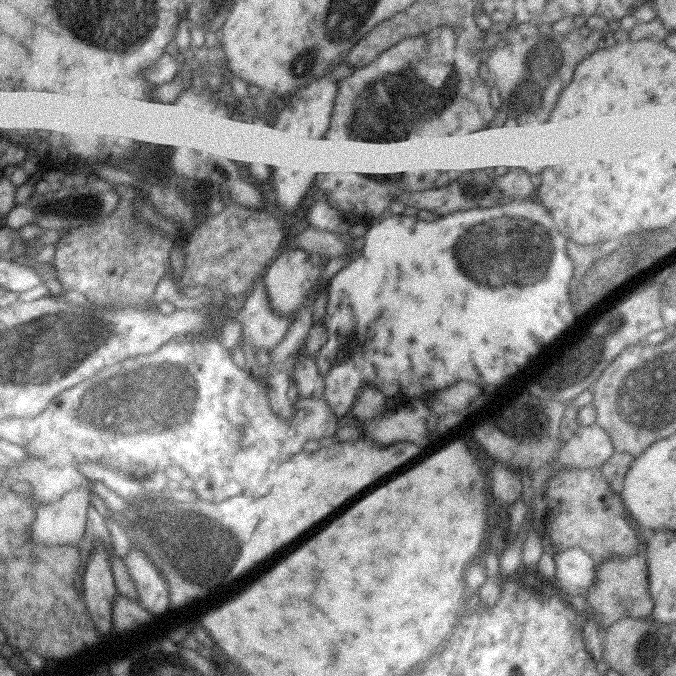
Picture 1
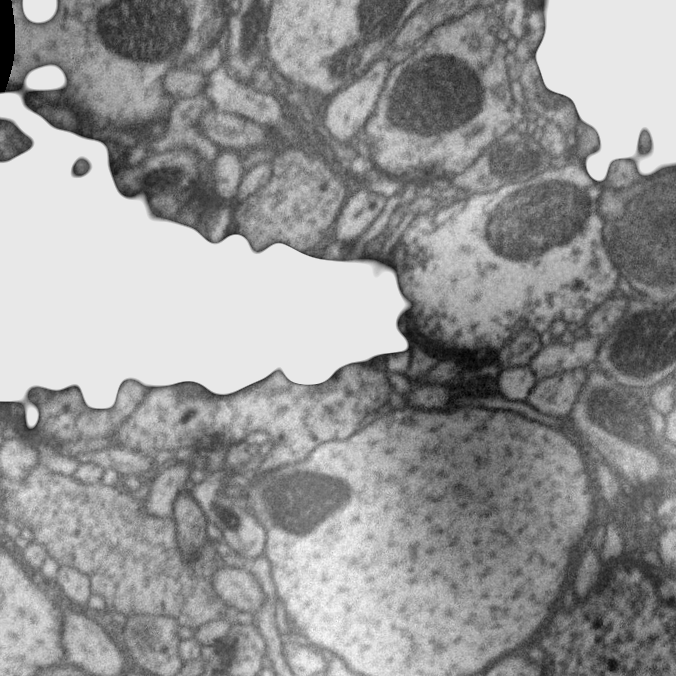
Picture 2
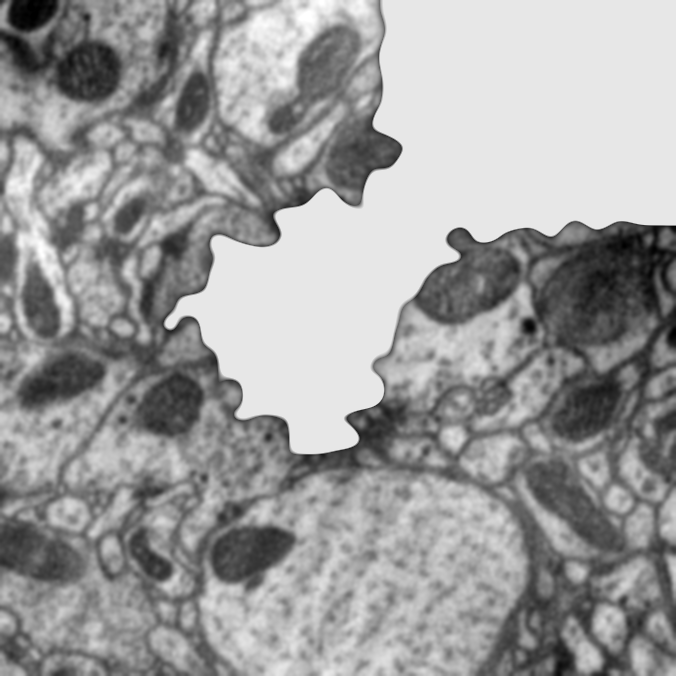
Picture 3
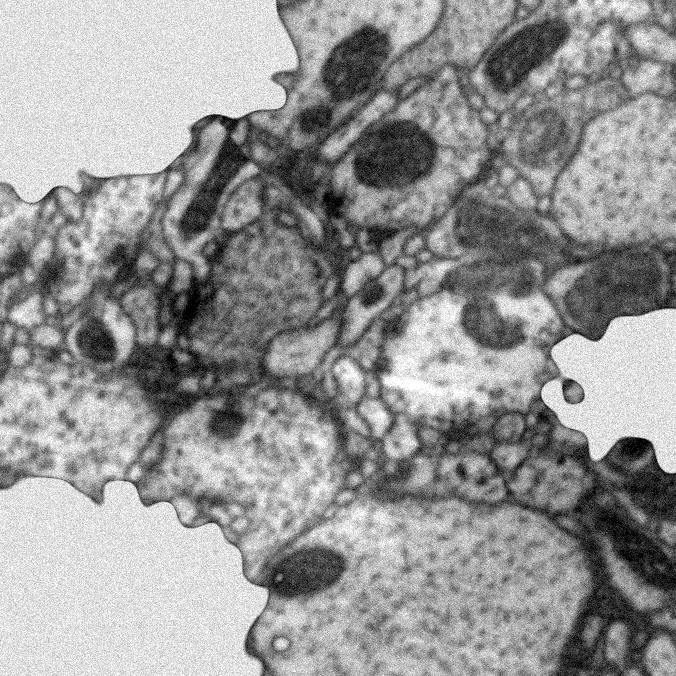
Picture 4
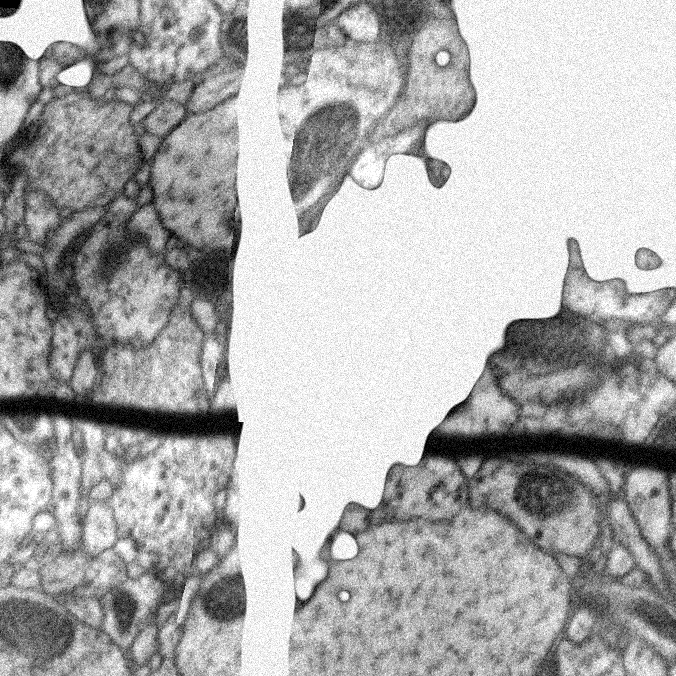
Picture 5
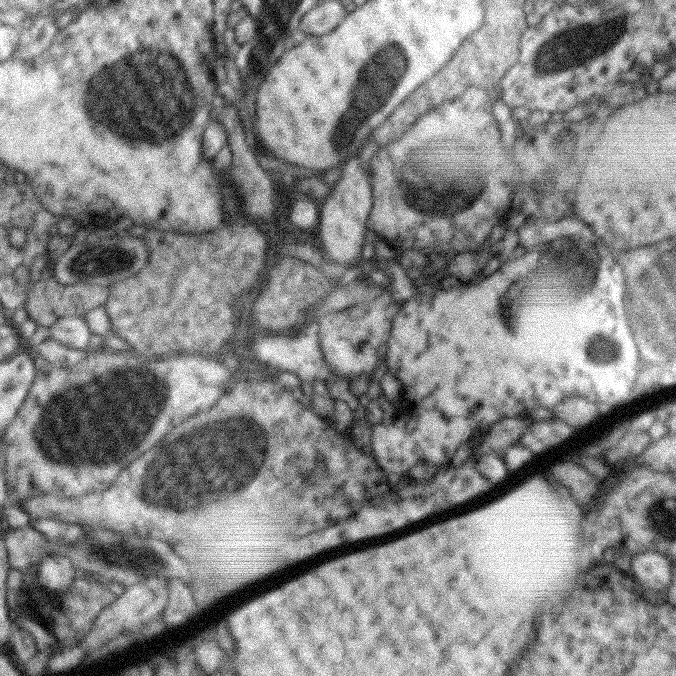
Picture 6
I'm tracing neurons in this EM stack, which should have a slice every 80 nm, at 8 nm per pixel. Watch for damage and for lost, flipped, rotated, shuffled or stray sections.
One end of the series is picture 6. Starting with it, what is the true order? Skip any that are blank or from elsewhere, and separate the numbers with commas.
6, 1, 2, 3, 4, 5

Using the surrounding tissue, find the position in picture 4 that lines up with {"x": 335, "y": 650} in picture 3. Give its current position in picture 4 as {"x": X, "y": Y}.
{"x": 382, "y": 672}

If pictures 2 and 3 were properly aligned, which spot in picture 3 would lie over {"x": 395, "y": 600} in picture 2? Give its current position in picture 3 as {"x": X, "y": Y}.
{"x": 318, "y": 655}

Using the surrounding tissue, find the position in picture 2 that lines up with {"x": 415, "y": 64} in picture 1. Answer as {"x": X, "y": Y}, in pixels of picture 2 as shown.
{"x": 455, "y": 45}

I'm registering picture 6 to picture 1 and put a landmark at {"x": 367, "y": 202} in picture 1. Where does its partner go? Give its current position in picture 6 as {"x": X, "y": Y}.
{"x": 414, "y": 242}

